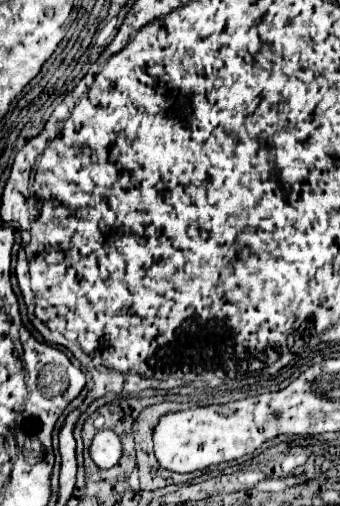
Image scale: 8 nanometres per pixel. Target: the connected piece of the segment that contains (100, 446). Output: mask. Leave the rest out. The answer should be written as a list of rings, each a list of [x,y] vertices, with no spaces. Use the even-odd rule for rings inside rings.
[[[100,430],[90,446],[90,456],[100,468],[112,468],[122,456],[122,442],[114,430]]]

